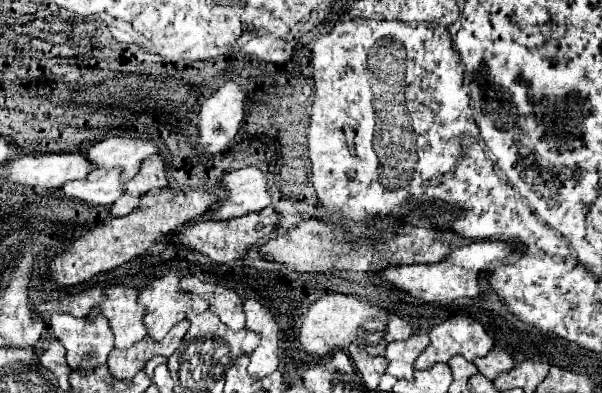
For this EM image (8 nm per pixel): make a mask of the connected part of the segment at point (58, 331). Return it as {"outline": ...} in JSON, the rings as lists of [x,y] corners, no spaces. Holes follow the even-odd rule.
{"outline":[[[52,314],[50,326],[56,338],[64,344],[66,362],[72,370],[88,374],[96,366],[106,364],[108,352],[114,348],[114,336],[104,316],[88,320],[70,314]],[[86,356],[90,356],[90,360],[84,360]]]}

